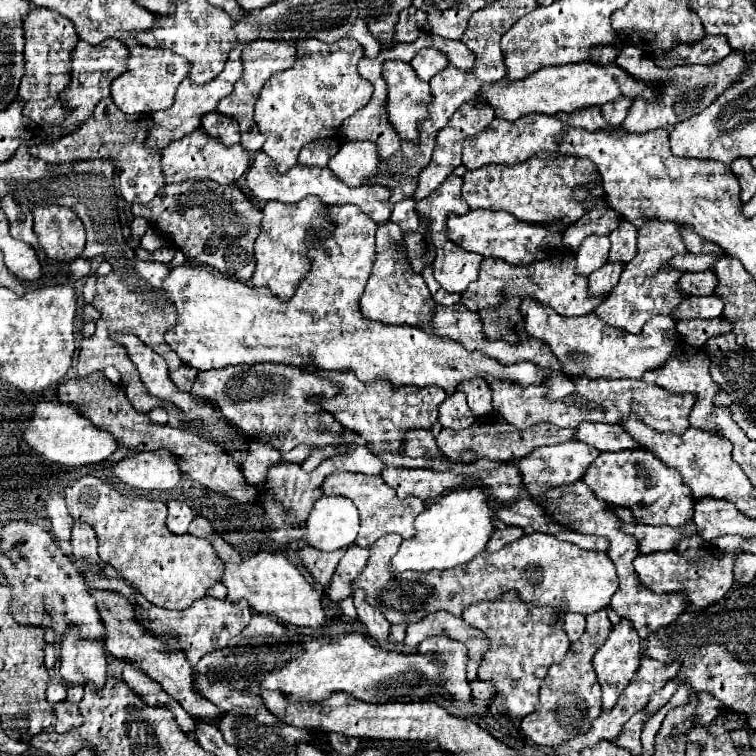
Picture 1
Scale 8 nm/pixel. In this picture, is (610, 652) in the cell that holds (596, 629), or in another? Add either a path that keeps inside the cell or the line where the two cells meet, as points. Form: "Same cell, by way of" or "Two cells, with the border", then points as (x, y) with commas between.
Two cells, with the border (602, 710), (602, 689), (593, 667), (593, 657), (605, 644), (605, 641), (607, 641), (613, 625)

